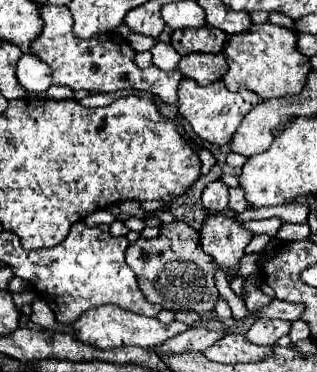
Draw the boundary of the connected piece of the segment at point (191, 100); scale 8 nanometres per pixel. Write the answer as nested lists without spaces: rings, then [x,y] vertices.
[[[183,78],[179,82],[177,94],[179,94],[179,102],[177,102],[179,114],[191,124],[193,132],[201,140],[207,140],[217,146],[229,144],[233,134],[237,132],[241,120],[259,104],[259,96],[255,96],[251,92],[227,92],[227,88],[221,80],[217,80],[215,84],[209,84],[209,86],[199,86],[191,78]]]

